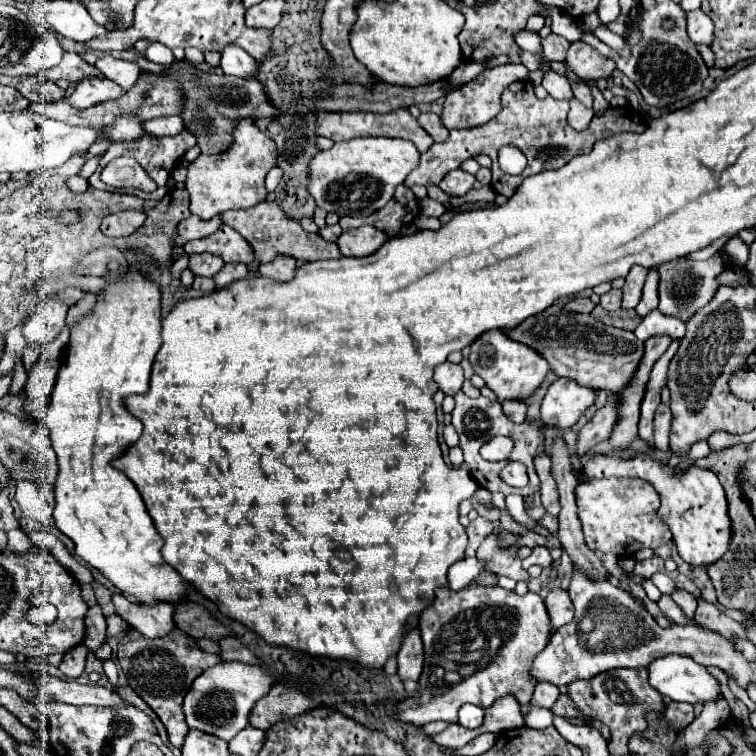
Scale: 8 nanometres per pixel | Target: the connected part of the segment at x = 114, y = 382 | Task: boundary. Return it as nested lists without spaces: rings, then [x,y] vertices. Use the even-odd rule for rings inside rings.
[[[118,261],[108,263],[108,273],[104,277],[108,283],[98,293],[96,305],[90,309],[88,315],[82,315],[70,327],[70,343],[66,347],[66,357],[60,365],[60,371],[56,365],[48,361],[46,355],[42,355],[28,371],[28,379],[24,385],[26,399],[22,407],[32,421],[44,423],[46,419],[52,447],[58,455],[58,465],[60,465],[58,483],[54,491],[56,493],[54,519],[56,519],[56,527],[74,541],[76,555],[82,557],[88,565],[96,567],[130,603],[152,607],[164,601],[170,605],[174,603],[178,605],[188,599],[190,583],[184,581],[178,575],[178,571],[172,569],[162,559],[160,549],[164,541],[156,531],[154,521],[150,519],[140,493],[122,471],[116,471],[110,465],[112,459],[120,457],[142,435],[142,423],[128,413],[122,399],[128,397],[128,393],[148,391],[150,369],[162,345],[160,285],[152,281],[148,275],[144,275],[140,267],[120,267]]]

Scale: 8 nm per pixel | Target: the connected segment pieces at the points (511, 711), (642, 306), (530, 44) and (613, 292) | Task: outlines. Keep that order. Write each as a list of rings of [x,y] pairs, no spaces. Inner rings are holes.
[[[512,695],[500,697],[496,699],[496,703],[492,703],[492,707],[486,709],[484,715],[484,723],[474,729],[476,737],[482,733],[502,733],[502,731],[510,731],[516,727],[522,727],[522,715],[520,715],[520,703],[512,699]]]
[[[650,269],[650,275],[646,279],[646,285],[644,285],[644,293],[642,293],[642,299],[640,303],[636,305],[636,313],[640,317],[646,317],[650,311],[654,311],[658,307],[656,303],[656,269]]]
[[[520,31],[520,35],[516,35],[516,43],[524,49],[524,51],[530,51],[534,53],[536,57],[540,57],[540,51],[542,51],[542,39],[538,33],[532,33],[532,31]]]
[[[610,289],[606,295],[600,297],[600,307],[604,307],[606,311],[618,311],[620,309],[620,299],[622,299],[622,291],[620,289]]]

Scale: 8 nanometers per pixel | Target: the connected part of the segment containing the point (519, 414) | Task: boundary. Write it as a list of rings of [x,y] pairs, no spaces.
[[[502,401],[502,411],[514,423],[524,423],[526,419],[526,405],[520,401]]]

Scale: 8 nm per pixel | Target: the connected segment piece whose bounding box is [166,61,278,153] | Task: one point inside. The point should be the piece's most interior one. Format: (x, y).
(216, 103)

